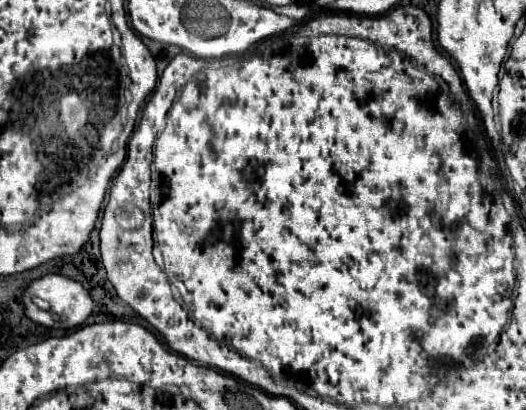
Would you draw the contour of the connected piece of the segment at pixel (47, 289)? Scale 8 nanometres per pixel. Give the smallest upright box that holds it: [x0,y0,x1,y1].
[23,274,95,330]

